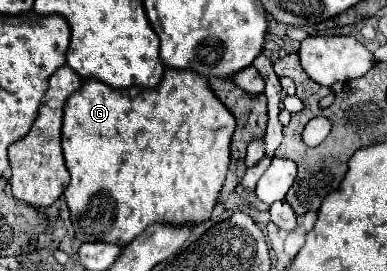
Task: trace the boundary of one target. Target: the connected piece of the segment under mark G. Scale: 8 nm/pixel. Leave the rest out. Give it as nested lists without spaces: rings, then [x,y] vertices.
[[[166,70],[164,78],[160,82],[158,88],[124,88],[124,90],[114,90],[98,80],[86,80],[82,86],[82,92],[74,92],[64,108],[64,124],[62,124],[62,150],[64,150],[64,162],[66,168],[72,176],[68,188],[64,190],[64,198],[70,210],[70,218],[74,224],[74,234],[80,242],[108,242],[108,244],[116,244],[120,248],[128,246],[138,234],[142,234],[150,224],[156,222],[164,222],[168,226],[196,226],[202,224],[210,218],[222,186],[224,186],[224,178],[226,178],[226,170],[228,170],[228,162],[230,162],[230,140],[232,140],[232,132],[236,128],[236,120],[232,118],[230,110],[212,94],[212,90],[208,90],[208,82],[206,78],[200,78],[196,74],[188,74],[188,70]]]

